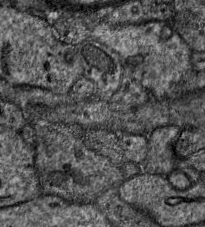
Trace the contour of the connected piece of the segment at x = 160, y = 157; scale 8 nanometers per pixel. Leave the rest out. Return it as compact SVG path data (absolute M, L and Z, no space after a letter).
M174 125L158 127L147 135L148 153L142 171L167 176L176 168L174 144L181 129Z

